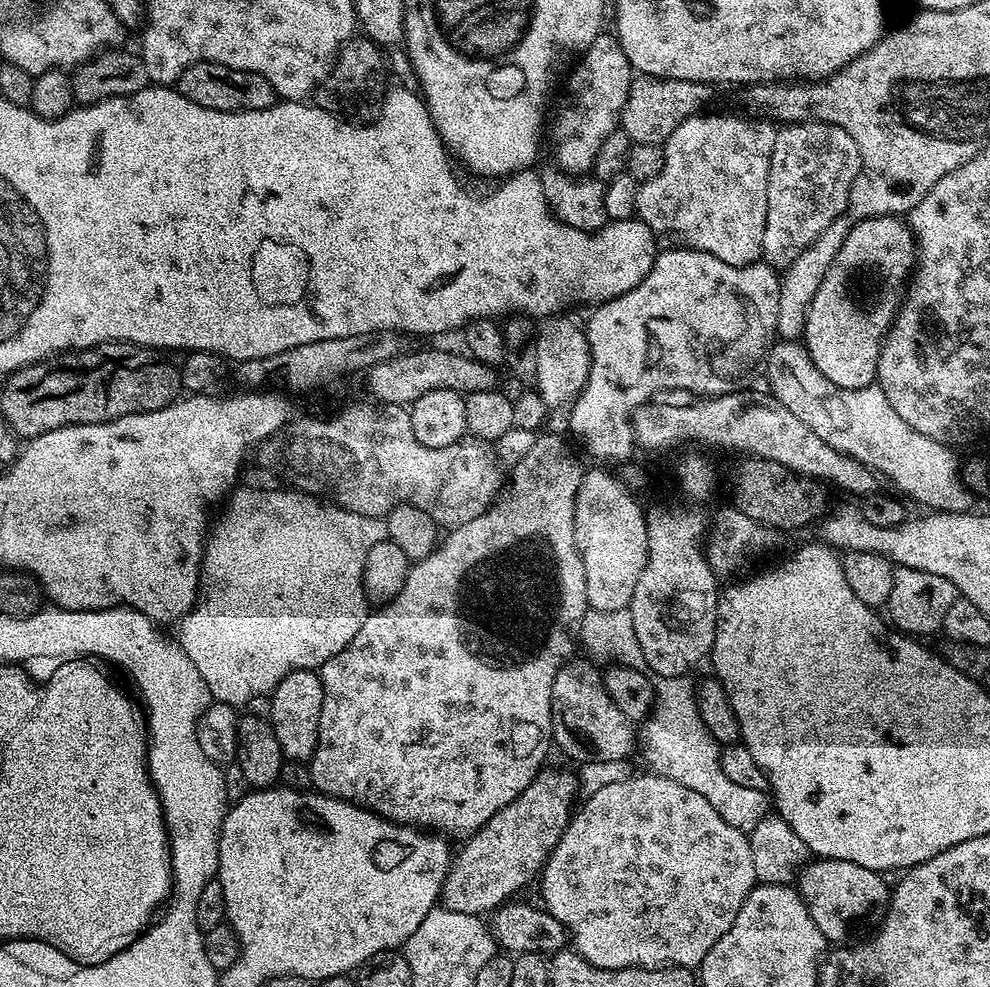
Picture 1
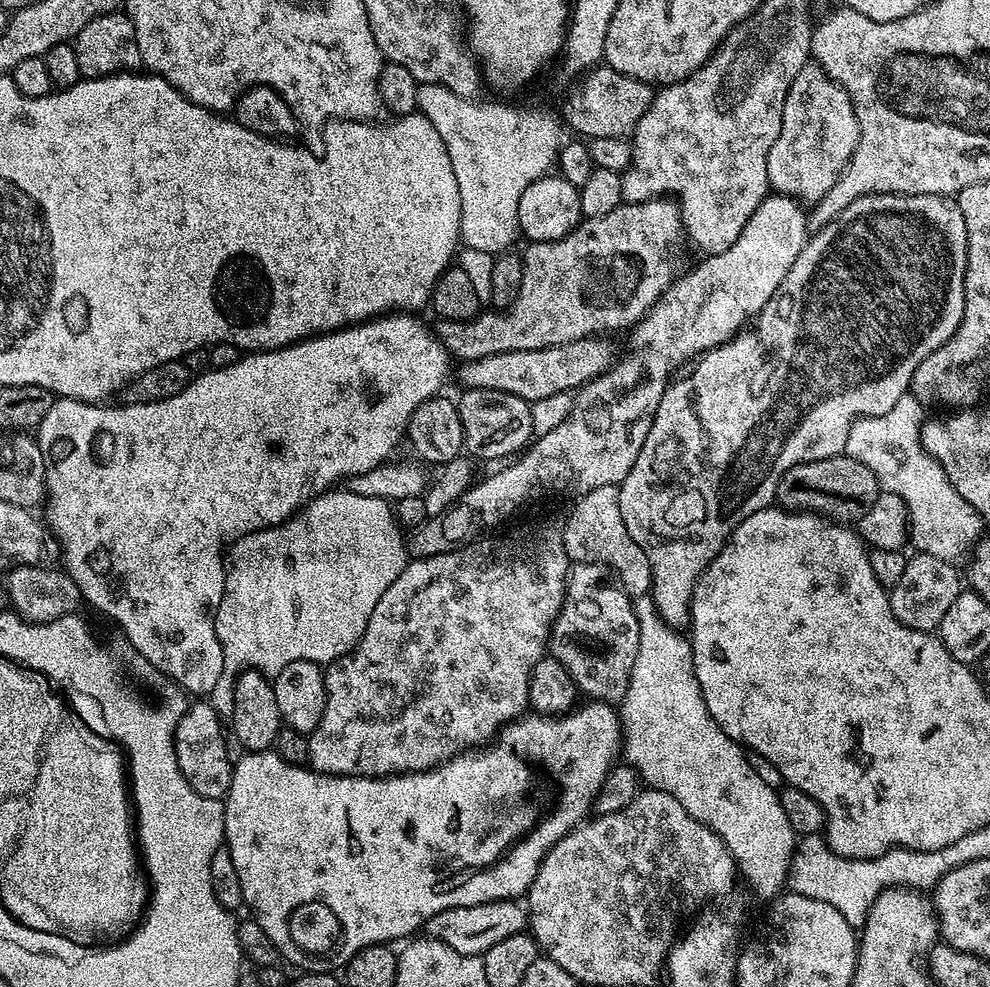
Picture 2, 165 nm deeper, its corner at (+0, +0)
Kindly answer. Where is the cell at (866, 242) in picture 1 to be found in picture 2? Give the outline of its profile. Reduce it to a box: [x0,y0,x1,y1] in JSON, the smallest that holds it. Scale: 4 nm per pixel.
[618,192,968,630]

